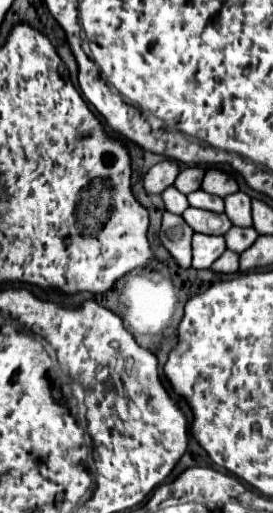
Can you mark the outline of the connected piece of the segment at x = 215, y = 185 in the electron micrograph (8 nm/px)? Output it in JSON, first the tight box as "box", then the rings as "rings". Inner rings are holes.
{"box":[202,169,238,197],"rings":[[[208,169],[206,175],[204,175],[204,181],[202,181],[202,189],[206,193],[212,193],[212,195],[218,195],[218,197],[226,197],[234,191],[238,191],[238,181],[234,179],[234,175],[222,171],[222,169]]]}

